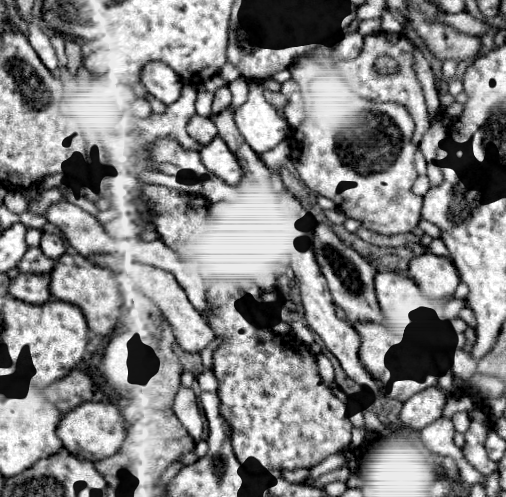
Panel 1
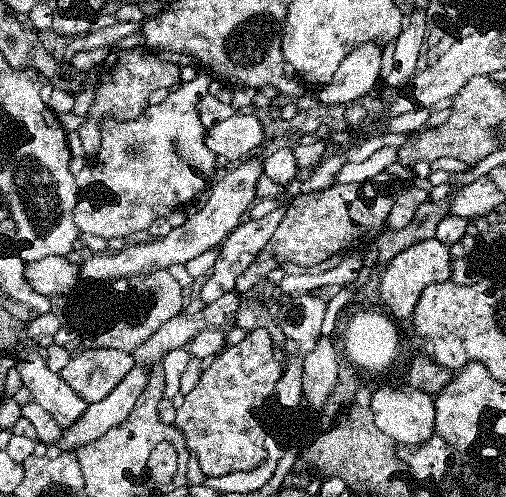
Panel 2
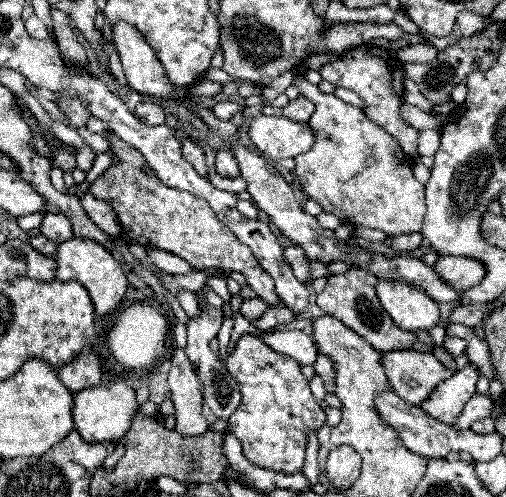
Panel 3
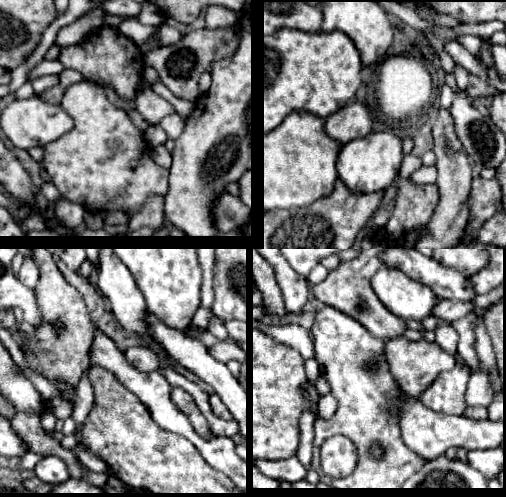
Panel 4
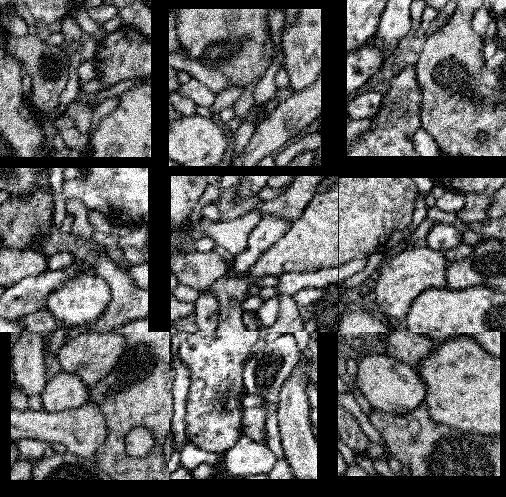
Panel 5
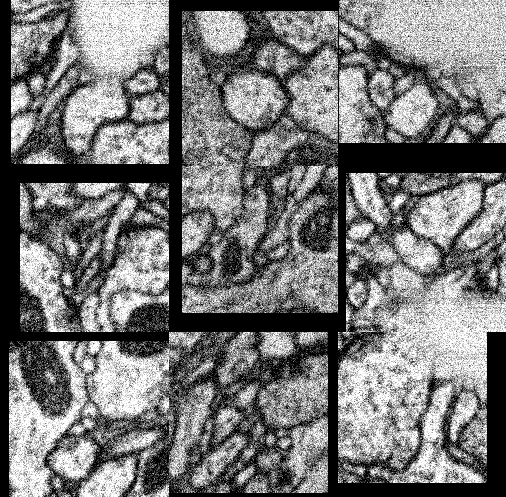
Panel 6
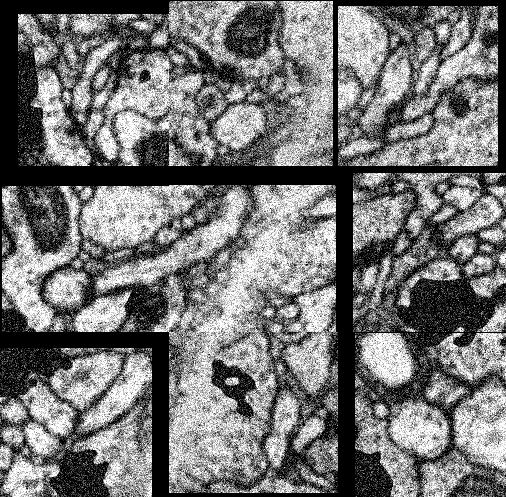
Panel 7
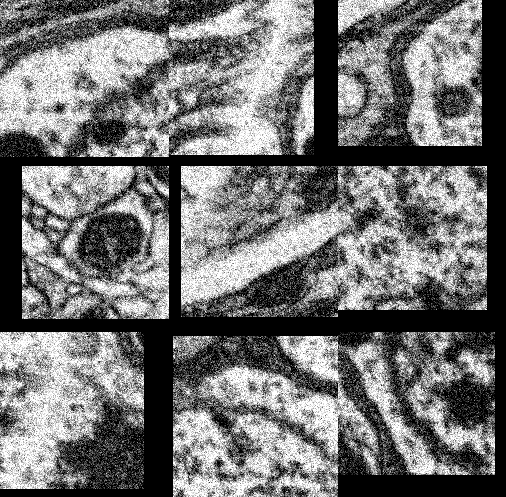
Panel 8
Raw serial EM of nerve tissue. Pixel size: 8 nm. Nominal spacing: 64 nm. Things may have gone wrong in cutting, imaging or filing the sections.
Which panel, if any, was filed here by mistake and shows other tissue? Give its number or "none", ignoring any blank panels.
8

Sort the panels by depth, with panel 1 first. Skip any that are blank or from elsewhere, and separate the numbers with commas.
1, 6, 7, 2, 3, 4, 5

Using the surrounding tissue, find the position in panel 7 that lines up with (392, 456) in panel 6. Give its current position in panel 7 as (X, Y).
(238, 476)

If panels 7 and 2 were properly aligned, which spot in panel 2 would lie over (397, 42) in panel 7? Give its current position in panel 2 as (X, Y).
(409, 26)

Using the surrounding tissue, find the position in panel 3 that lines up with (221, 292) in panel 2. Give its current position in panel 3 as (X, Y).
(284, 292)

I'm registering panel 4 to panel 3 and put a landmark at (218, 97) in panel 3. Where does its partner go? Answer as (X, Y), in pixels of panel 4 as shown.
(210, 341)

